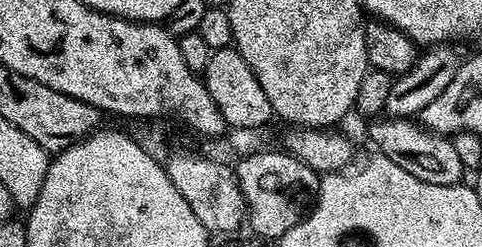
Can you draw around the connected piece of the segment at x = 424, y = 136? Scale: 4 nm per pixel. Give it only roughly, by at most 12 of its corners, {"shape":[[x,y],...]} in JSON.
{"shape":[[378,117],[377,154],[428,185],[463,182],[453,142],[413,118]]}

